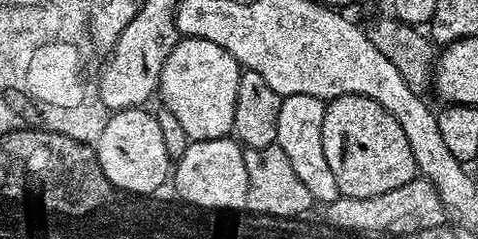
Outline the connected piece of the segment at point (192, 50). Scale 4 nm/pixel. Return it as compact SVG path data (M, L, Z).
M185 37L176 42L174 51L166 59L160 76L158 97L182 123L186 135L194 141L218 139L232 133L234 103L238 99L238 79L242 66L218 43L206 39Z

